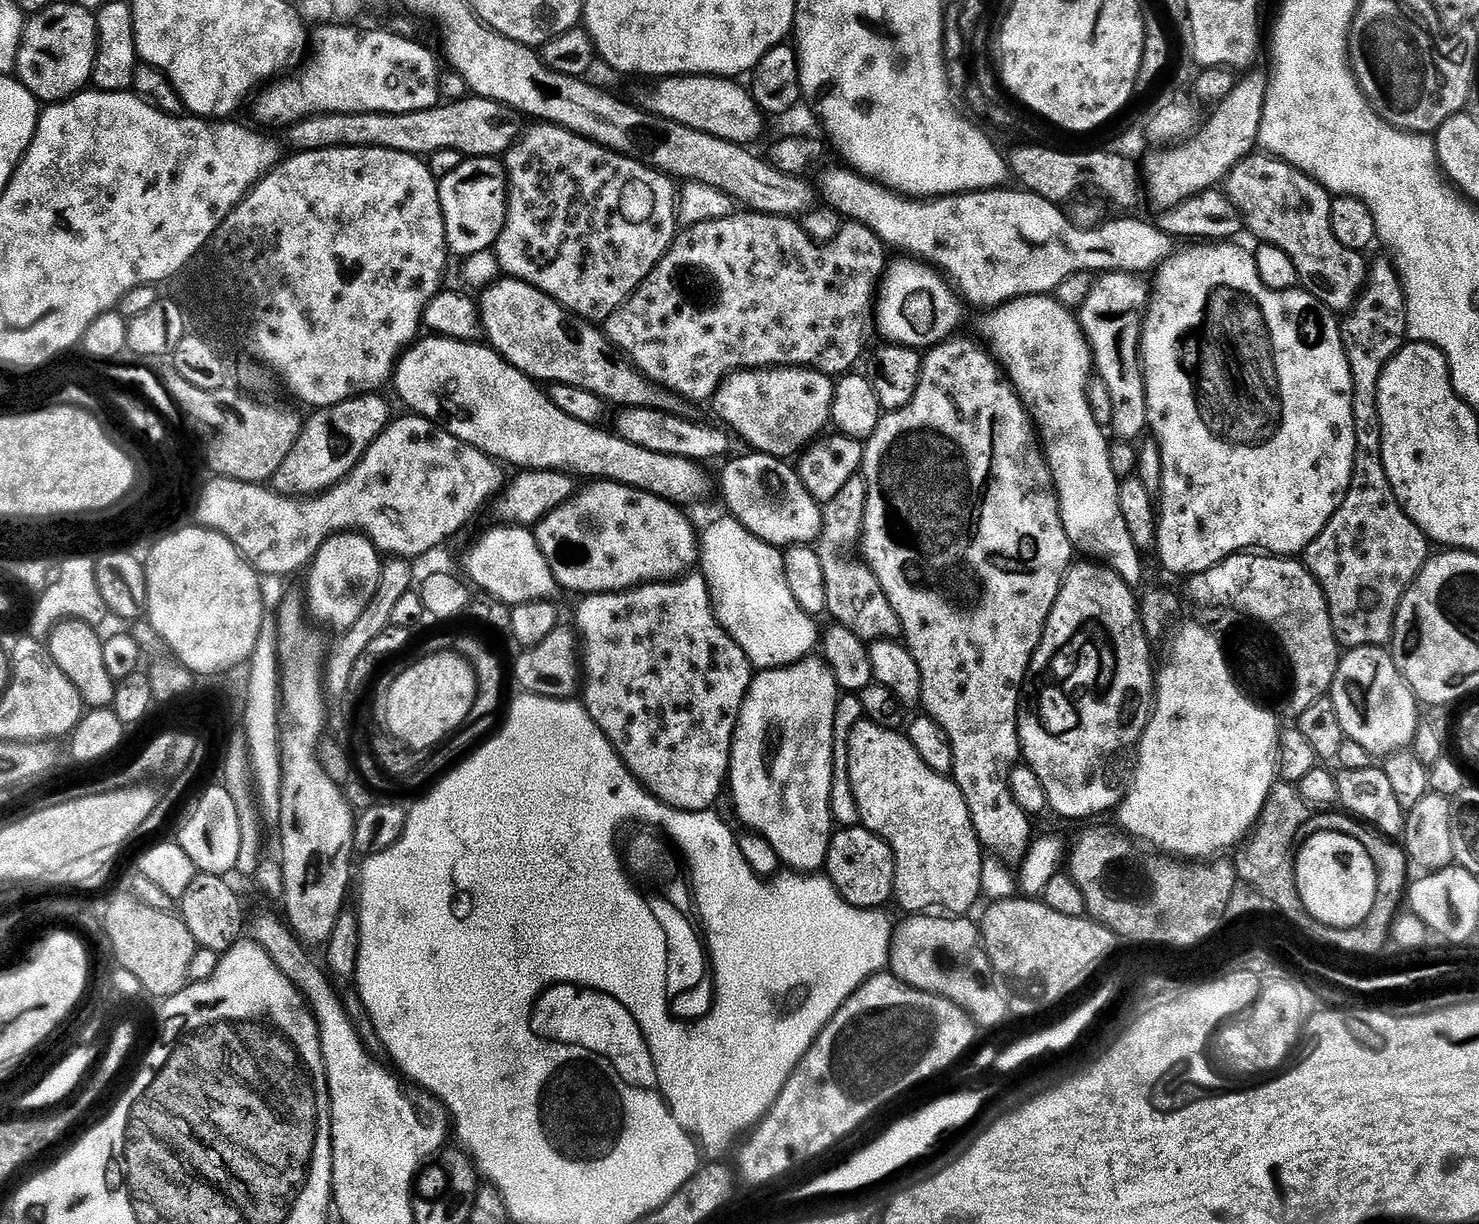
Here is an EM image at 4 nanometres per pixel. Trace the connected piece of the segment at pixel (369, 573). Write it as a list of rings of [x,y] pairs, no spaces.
[[[339,532],[331,536],[318,550],[307,569],[308,600],[306,608],[321,625],[327,620],[336,620],[336,630],[343,630],[354,626],[358,622],[362,610],[370,604],[374,590],[378,588],[380,577],[381,553],[371,544],[367,536],[358,532]]]

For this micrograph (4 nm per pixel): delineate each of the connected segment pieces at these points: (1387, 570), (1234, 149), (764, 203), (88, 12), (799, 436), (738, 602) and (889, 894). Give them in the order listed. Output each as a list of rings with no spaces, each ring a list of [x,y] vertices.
[[[1358,488],[1341,500],[1330,522],[1326,522],[1322,534],[1318,534],[1318,538],[1314,538],[1314,542],[1310,542],[1310,546],[1306,546],[1302,553],[1304,567],[1320,583],[1320,589],[1324,592],[1336,639],[1348,650],[1384,646],[1391,641],[1392,624],[1396,621],[1400,600],[1408,587],[1416,581],[1417,574],[1424,569],[1424,564],[1430,558],[1428,537],[1405,514],[1400,504],[1395,502],[1376,504],[1374,493]]]
[[[1249,71],[1245,75],[1249,75],[1245,80],[1237,79],[1234,90],[1230,90],[1230,94],[1226,94],[1226,98],[1222,98],[1222,102],[1215,105],[1213,112],[1216,113],[1209,120],[1207,117],[1187,140],[1165,147],[1163,150],[1149,151],[1152,153],[1145,158],[1144,168],[1142,164],[1142,184],[1146,189],[1146,200],[1149,200],[1156,210],[1175,208],[1177,204],[1183,203],[1184,200],[1200,192],[1215,189],[1239,160],[1244,160],[1257,151],[1264,99],[1268,93],[1268,76],[1256,71]]]
[[[659,118],[648,120],[648,128],[644,128],[644,132],[664,132],[664,136],[660,136],[660,144],[652,144],[652,148],[668,148],[668,152],[664,152],[664,164],[672,168],[668,175],[673,178],[685,176],[685,181],[704,183],[725,192],[737,205],[753,212],[763,212],[765,216],[800,218],[817,207],[818,193],[809,181],[807,184],[806,179],[799,175],[780,172],[767,159],[759,160],[751,152],[751,147],[726,142]]]
[[[52,2],[35,15],[27,17],[20,49],[16,54],[15,75],[41,102],[59,102],[75,96],[92,79],[92,67],[96,57],[96,17],[93,9],[83,8],[75,2],[57,4]]]
[[[750,368],[727,376],[721,382],[716,395],[712,397],[710,407],[716,411],[717,418],[721,420],[717,421],[731,429],[737,437],[740,435],[749,444],[747,446],[749,449],[765,452],[766,455],[777,458],[792,458],[788,456],[795,457],[825,431],[824,427],[826,429],[829,427],[833,396],[833,377],[815,372],[812,368]]]
[[[716,520],[699,537],[698,568],[708,583],[718,622],[742,646],[753,669],[785,668],[813,655],[818,644],[817,621],[794,602],[786,586],[781,549],[762,542],[737,520]]]
[[[857,826],[833,831],[823,871],[828,881],[836,887],[838,894],[851,908],[880,910],[885,907],[884,903],[887,900],[893,899],[896,873],[894,854],[887,842],[868,828]]]

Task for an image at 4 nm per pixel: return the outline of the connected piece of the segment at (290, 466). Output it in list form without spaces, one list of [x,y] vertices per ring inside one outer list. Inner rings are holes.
[[[380,394],[351,396],[329,408],[313,411],[311,415],[309,420],[307,417],[303,421],[299,438],[290,454],[286,454],[286,462],[282,462],[272,476],[270,487],[273,492],[297,498],[327,492],[355,468],[368,445],[375,442],[390,423]]]

